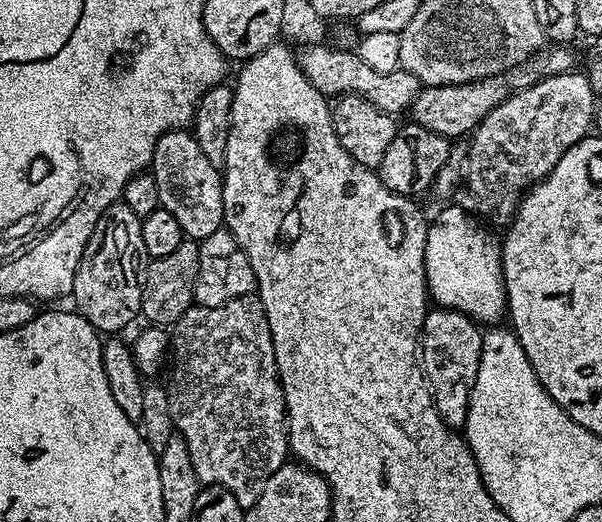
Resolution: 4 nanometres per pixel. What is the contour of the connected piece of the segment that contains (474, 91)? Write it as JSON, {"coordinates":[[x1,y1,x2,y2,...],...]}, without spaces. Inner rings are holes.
{"coordinates":[[556,45,551,49,553,51,542,51,520,66,496,76,466,84,421,88,412,106,413,124,427,127,428,130,444,135,451,141,464,134,471,134,487,114,500,102,506,101,511,93,530,88,546,77,571,72,575,68,571,48]]}

